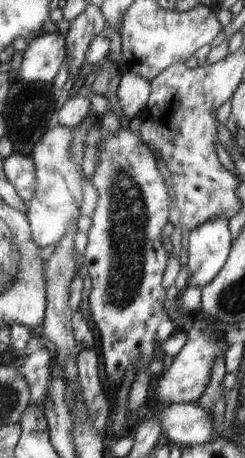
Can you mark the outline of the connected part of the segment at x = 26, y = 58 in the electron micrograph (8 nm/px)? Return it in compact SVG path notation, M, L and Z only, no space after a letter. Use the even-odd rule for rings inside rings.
M47 33L29 41L16 77L25 81L53 83L65 59L65 35Z

